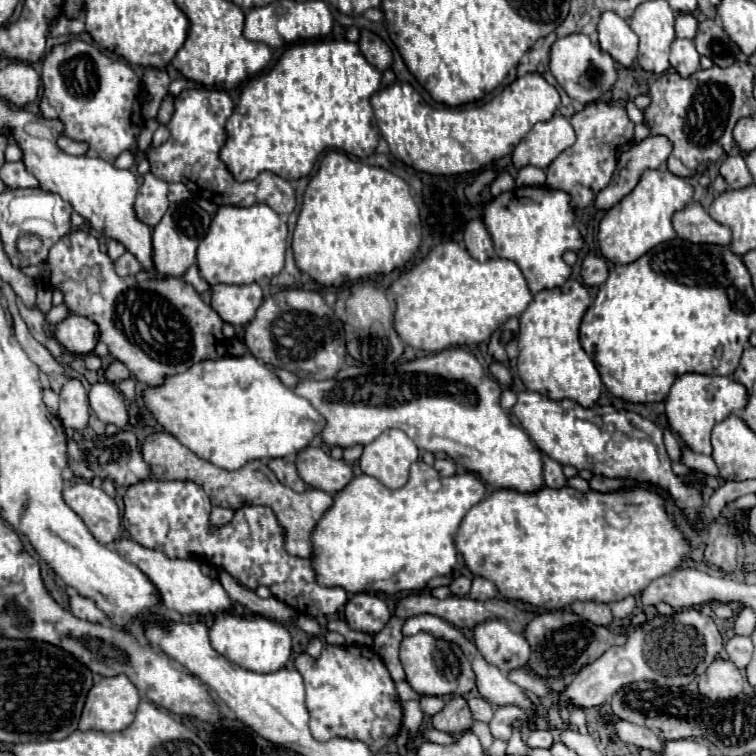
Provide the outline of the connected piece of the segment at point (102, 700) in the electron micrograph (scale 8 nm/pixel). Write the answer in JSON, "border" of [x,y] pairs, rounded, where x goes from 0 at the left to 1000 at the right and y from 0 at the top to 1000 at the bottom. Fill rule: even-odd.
{"border":[[[135,896],[116,914],[103,964],[127,964],[138,970],[161,967],[177,954],[183,930],[183,911],[169,896]]]}

